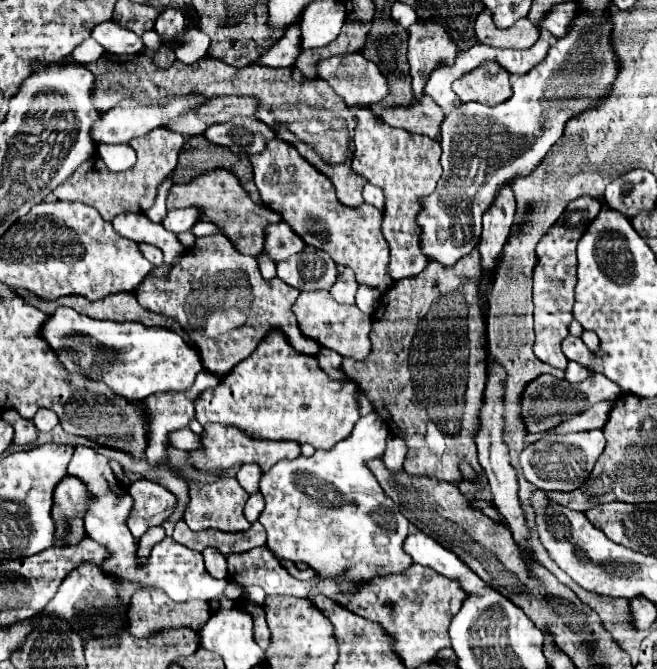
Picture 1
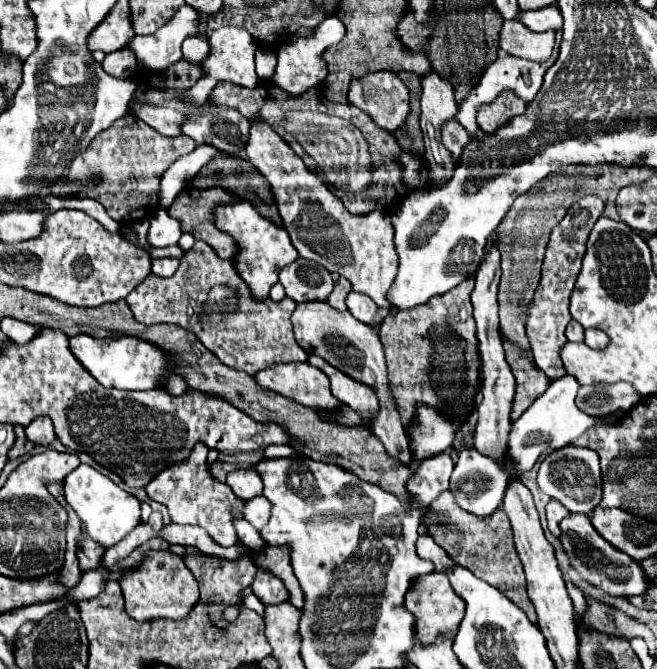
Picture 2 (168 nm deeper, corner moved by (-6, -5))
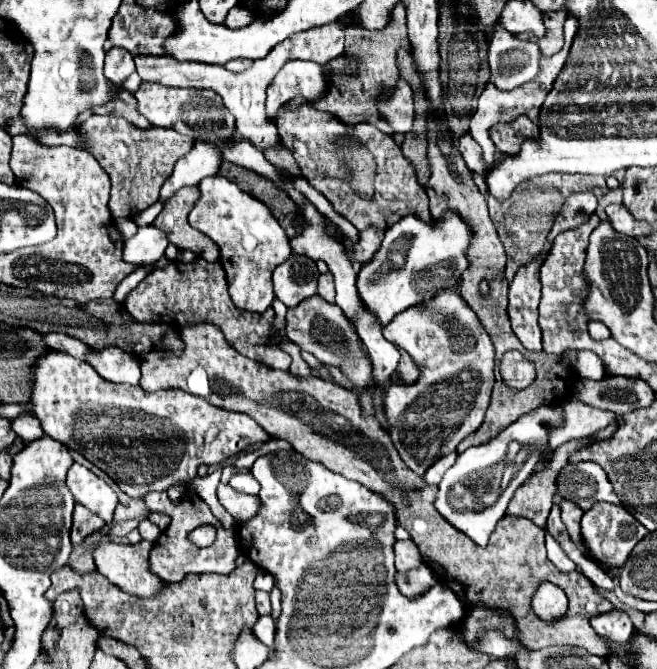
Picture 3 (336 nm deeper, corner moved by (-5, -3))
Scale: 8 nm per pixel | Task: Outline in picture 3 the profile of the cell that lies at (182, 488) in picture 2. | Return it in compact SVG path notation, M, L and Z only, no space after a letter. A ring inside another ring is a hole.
M187 488L185 494L179 498L179 502L173 502L167 492L149 492L145 494L145 504L151 512L161 512L171 518L169 526L159 538L159 546L163 550L153 550L151 552L151 568L157 572L157 576L169 580L169 582L181 582L185 574L199 574L199 572L217 572L217 574L229 574L235 568L235 558L241 554L241 544L239 536L235 530L225 530L221 522L211 514L209 506L195 494L193 488ZM201 524L211 524L217 528L217 540L209 548L196 547L189 539L187 534L201 526Z

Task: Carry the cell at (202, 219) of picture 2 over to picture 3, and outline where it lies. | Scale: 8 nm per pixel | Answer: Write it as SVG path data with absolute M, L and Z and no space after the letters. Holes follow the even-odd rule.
M181 188L181 192L175 192L171 200L165 202L165 208L155 218L155 226L163 228L169 236L169 242L179 246L181 250L191 250L197 256L205 260L219 260L219 250L209 236L203 236L201 232L193 230L187 222L189 212L197 204L197 198L201 196L199 188Z

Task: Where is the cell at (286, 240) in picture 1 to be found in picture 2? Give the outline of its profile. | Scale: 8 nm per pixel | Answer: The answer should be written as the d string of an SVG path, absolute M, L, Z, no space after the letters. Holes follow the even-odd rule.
M236 198L230 204L218 206L212 214L212 222L218 226L218 230L234 238L238 252L232 262L238 270L238 276L250 286L250 294L254 294L254 300L266 300L270 288L278 282L278 272L298 258L298 252L290 244L290 236L286 234L286 230L260 216L254 204L244 198Z

